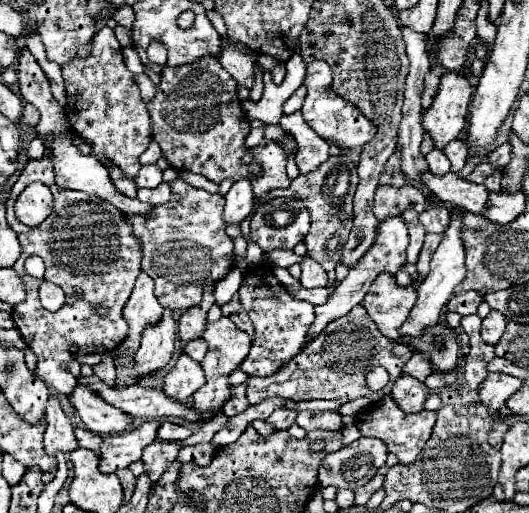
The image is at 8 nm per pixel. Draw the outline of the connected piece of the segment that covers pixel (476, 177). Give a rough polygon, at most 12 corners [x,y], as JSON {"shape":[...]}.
{"shape":[[484,160],[466,176],[468,182],[478,184],[496,168]]}

